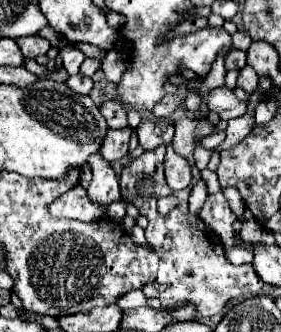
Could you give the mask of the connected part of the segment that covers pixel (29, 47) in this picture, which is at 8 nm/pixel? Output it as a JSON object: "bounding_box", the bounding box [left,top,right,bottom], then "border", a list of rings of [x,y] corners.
{"bounding_box":[17,35,51,59],"border":[[[31,35],[31,37],[17,39],[17,45],[21,47],[23,55],[25,57],[31,57],[31,59],[35,59],[39,55],[45,55],[49,51],[49,47],[51,47],[49,41],[43,39],[43,37],[39,37],[39,35]]]}

